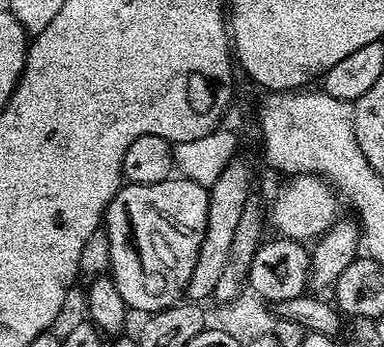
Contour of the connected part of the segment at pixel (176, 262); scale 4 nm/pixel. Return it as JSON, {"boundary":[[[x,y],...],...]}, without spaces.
{"boundary":[[[169,177],[158,181],[154,185],[138,185],[137,183],[125,182],[123,186],[121,186],[118,194],[112,198],[112,204],[109,205],[107,211],[104,212],[102,227],[103,230],[108,232],[108,244],[110,245],[110,257],[112,258],[110,277],[116,282],[118,293],[122,293],[122,301],[125,307],[131,309],[133,312],[144,311],[143,313],[161,311],[167,307],[172,307],[185,298],[188,282],[192,280],[192,274],[196,268],[200,246],[202,245],[204,234],[208,228],[208,188],[183,177]]]}

